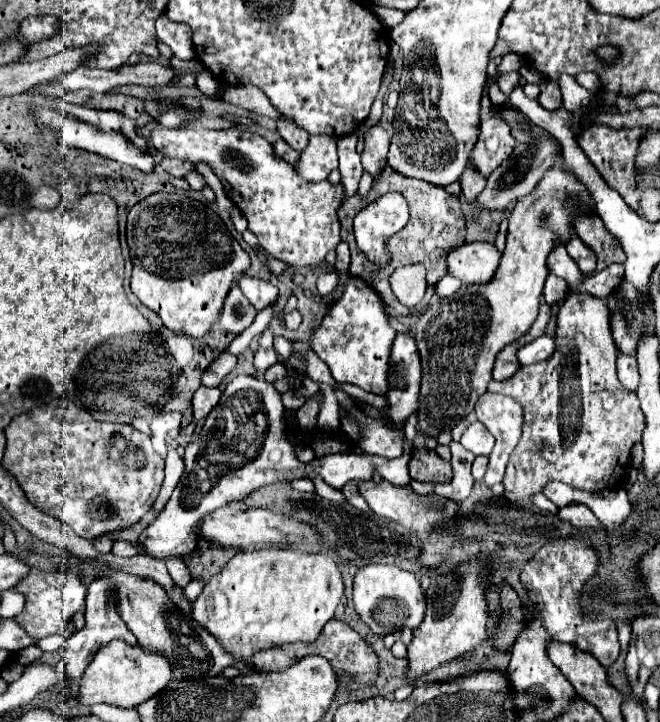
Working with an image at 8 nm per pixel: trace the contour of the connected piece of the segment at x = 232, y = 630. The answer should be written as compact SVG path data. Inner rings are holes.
M260 549L238 553L234 559L222 569L222 573L214 575L206 585L200 597L192 607L192 619L200 623L216 641L224 647L226 653L236 655L240 659L250 659L252 655L272 649L276 645L304 641L312 643L322 627L334 619L334 611L344 595L344 583L340 577L340 569L328 555L310 555L298 557L294 549Z

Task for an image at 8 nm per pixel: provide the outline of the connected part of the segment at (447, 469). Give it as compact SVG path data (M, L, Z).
M416 445L410 459L410 477L428 483L448 483L452 479L452 467L448 461L438 457L436 451Z

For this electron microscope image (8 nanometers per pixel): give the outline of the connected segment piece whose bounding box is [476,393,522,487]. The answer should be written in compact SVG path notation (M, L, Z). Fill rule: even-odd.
M484 393L476 403L476 417L496 437L496 445L488 455L488 471L484 483L488 487L504 481L506 463L522 433L522 407L506 395Z

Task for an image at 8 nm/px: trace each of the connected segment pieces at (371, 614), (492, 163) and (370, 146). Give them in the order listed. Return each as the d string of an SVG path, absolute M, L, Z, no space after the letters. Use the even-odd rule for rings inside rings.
M366 565L354 579L354 607L360 619L378 635L398 633L400 629L416 629L424 619L424 597L416 573L404 571L396 565Z
M492 115L482 119L480 135L470 155L470 165L482 177L488 177L508 155L512 153L512 145L516 145L514 137L510 135L510 127L504 119Z
M374 125L366 135L366 147L362 151L362 167L374 179L380 179L382 171L386 169L388 147L390 147L388 133L380 125Z

